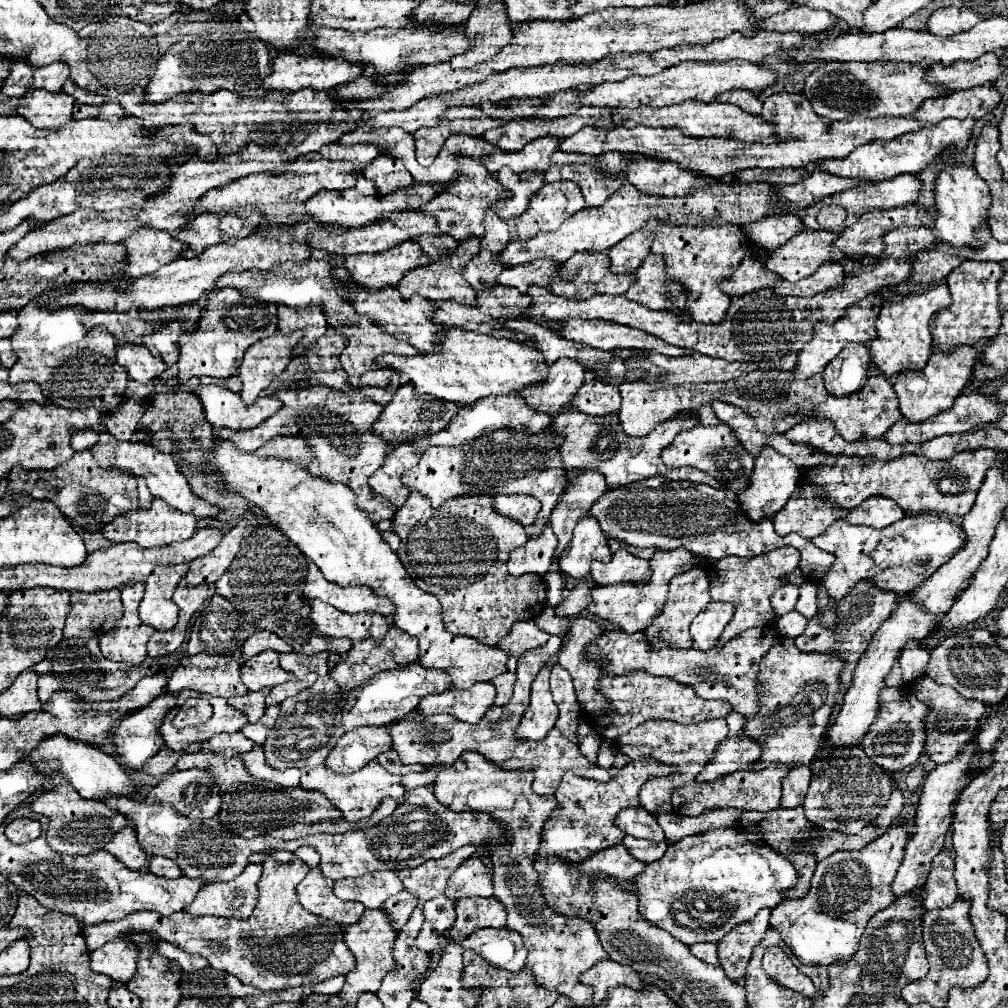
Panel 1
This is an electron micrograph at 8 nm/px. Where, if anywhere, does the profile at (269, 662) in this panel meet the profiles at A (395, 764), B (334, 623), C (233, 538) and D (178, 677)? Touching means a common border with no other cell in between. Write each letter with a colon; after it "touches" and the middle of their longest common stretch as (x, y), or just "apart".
A: apart
B: apart
C: apart
D: touches (241, 678)

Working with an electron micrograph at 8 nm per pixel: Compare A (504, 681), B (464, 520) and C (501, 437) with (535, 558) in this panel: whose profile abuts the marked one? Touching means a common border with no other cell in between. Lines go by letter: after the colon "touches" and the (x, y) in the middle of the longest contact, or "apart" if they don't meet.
A: apart
B: touches (521, 574)
C: touches (540, 533)

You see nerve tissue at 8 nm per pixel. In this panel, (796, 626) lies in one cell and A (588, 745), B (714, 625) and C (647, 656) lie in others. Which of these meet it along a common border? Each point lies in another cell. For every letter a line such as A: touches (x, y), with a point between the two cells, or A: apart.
A: apart
B: apart
C: touches (776, 628)

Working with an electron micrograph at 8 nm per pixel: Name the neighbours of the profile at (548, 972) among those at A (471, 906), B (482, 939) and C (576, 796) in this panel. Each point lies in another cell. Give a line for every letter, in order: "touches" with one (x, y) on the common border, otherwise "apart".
A: touches (504, 908)
B: touches (522, 940)
C: touches (543, 824)

